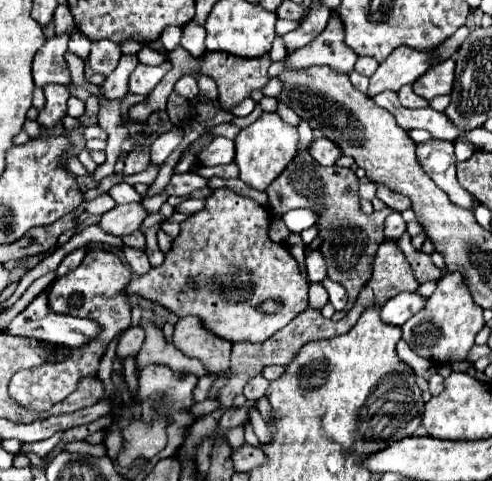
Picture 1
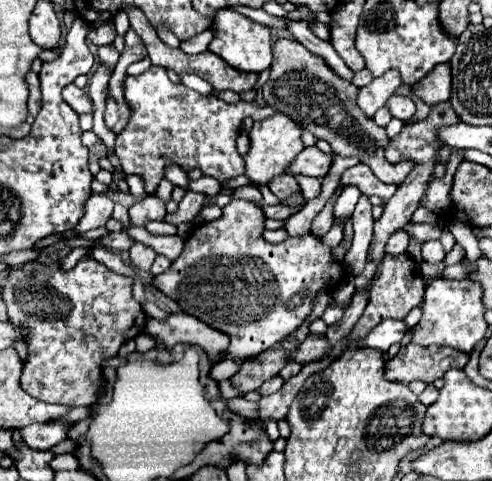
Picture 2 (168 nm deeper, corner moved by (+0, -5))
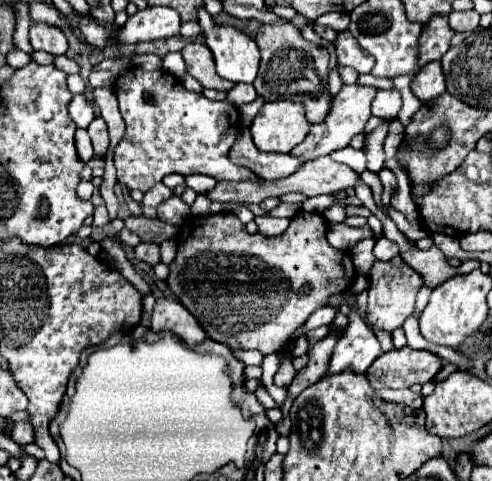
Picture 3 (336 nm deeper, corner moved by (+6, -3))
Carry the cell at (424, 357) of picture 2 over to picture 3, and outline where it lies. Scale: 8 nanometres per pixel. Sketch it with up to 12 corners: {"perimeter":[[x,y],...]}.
{"perimeter":[[409,346],[383,352],[371,386],[409,388],[437,376],[443,360]]}

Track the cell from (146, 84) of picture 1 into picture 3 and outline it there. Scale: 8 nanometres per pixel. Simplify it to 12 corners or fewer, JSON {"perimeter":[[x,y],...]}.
{"perimeter":[[159,70],[115,80],[117,180],[257,178],[227,154],[237,108]]}

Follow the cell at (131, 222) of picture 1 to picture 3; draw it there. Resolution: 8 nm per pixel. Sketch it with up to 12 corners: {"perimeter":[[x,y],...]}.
{"perimeter":[[163,182],[145,192],[141,206],[157,208],[173,196]]}

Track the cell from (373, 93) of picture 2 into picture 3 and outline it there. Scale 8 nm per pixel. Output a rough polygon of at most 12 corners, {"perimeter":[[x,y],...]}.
{"perimeter":[[343,86],[325,122],[293,150],[315,160],[345,148],[371,118],[379,88]]}

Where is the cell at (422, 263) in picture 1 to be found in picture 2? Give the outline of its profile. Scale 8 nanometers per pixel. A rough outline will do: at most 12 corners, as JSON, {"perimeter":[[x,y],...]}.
{"perimeter":[[463,264],[447,266],[443,278],[469,278],[473,274]]}

